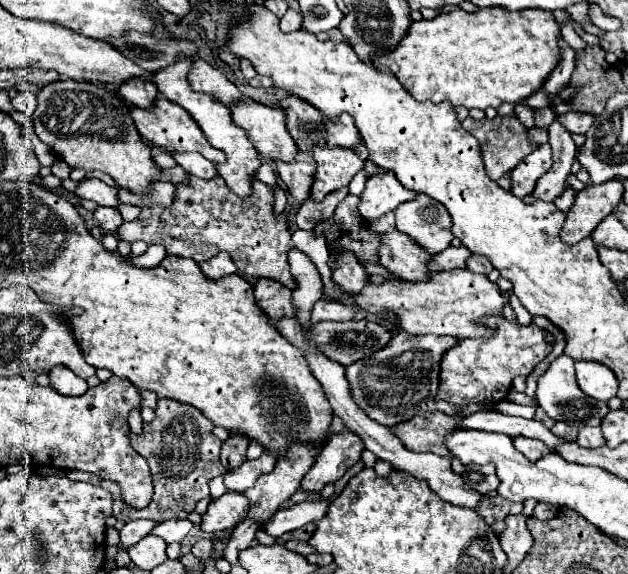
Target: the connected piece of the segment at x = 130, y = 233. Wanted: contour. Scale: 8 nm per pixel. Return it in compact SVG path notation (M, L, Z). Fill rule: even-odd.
M190 175L188 183L174 187L176 193L170 207L142 205L138 219L118 227L118 237L128 243L160 243L166 247L168 255L190 257L196 263L214 257L218 251L226 251L242 275L276 279L294 291L296 283L288 265L288 251L294 249L292 233L286 215L274 215L272 211L274 197L270 185L254 177L254 195L250 195L250 199L238 199L220 177L202 181Z

